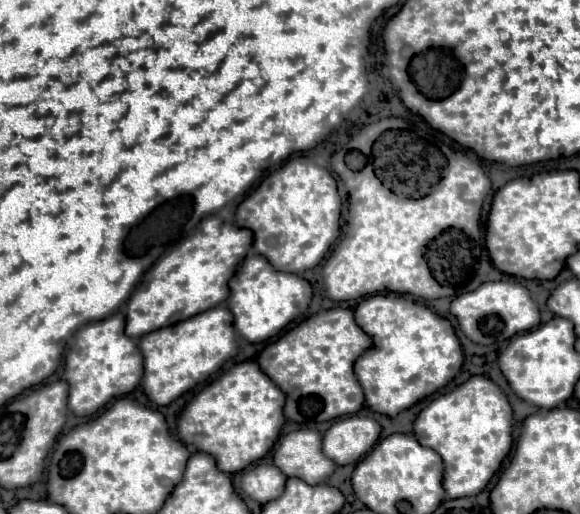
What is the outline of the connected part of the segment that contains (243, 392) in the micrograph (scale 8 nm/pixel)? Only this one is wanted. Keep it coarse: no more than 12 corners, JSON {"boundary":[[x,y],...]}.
{"boundary":[[240,362],[184,408],[178,434],[240,472],[274,446],[282,390]]}

